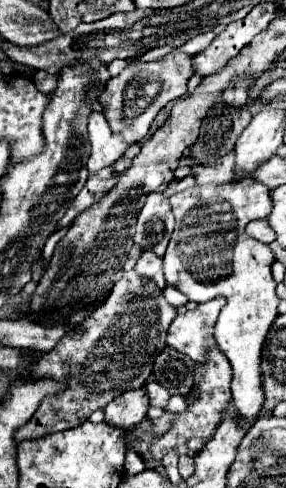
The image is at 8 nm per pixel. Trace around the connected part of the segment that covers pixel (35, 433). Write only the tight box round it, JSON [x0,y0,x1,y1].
[16,271,176,441]

